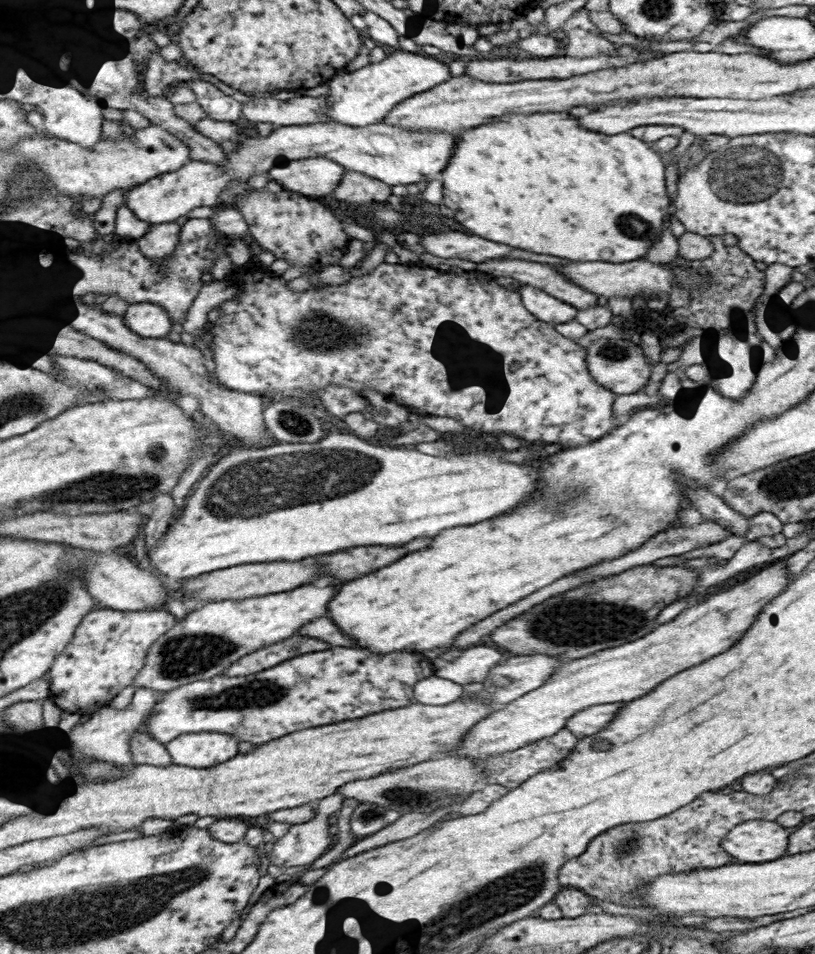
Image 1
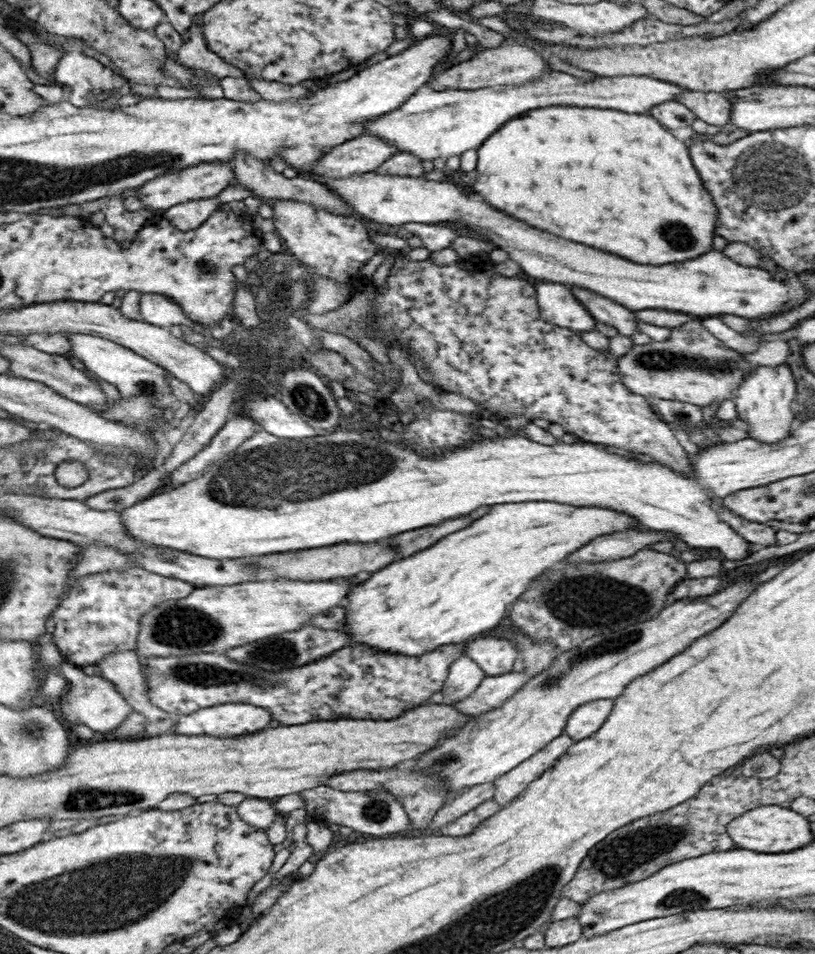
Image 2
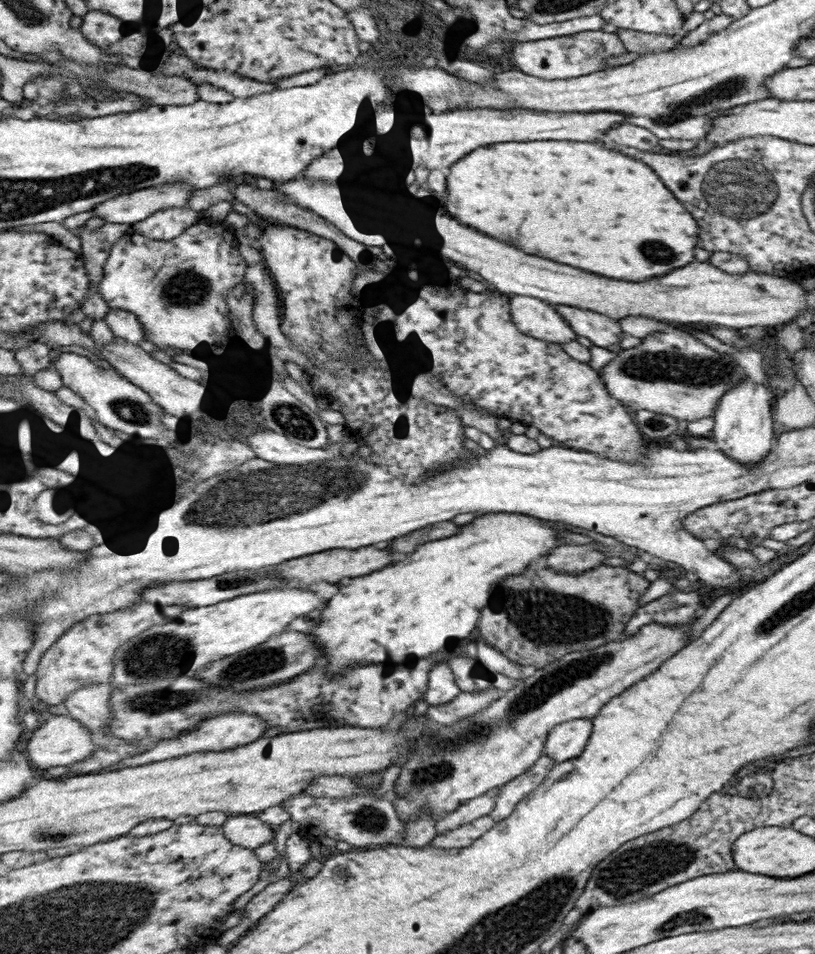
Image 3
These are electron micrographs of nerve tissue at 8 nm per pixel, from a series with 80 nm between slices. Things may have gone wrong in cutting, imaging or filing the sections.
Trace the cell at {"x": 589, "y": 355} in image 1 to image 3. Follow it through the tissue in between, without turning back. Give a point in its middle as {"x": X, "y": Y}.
{"x": 678, "y": 376}

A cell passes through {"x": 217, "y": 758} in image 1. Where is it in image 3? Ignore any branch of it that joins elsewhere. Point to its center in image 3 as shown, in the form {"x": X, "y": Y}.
{"x": 227, "y": 732}

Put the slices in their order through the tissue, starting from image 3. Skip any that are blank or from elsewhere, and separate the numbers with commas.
3, 2, 1

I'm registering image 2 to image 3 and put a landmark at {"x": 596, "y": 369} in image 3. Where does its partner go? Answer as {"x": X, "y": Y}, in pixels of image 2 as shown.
{"x": 619, "y": 363}

